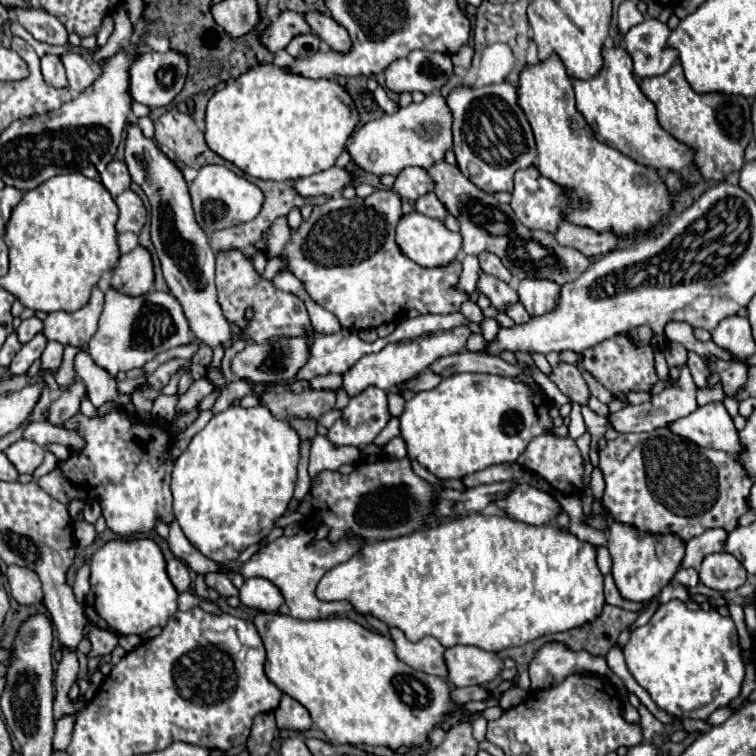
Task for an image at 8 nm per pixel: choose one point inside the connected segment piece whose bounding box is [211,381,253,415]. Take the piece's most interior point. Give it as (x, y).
(235, 390)

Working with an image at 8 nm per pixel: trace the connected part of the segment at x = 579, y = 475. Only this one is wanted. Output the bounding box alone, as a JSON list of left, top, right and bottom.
[517,435,587,495]

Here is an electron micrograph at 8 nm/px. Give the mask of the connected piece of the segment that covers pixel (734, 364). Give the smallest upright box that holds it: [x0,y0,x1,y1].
[707,357,747,397]

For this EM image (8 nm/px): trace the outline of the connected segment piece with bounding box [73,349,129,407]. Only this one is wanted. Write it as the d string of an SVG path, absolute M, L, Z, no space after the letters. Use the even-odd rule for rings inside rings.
M81 349L75 359L73 359L73 367L75 373L81 377L81 381L87 385L87 393L89 399L95 407L103 405L105 401L113 399L117 403L127 403L129 395L119 395L117 387L115 387L115 379L109 377L109 373L105 369L101 369L91 355L87 353L87 349Z

